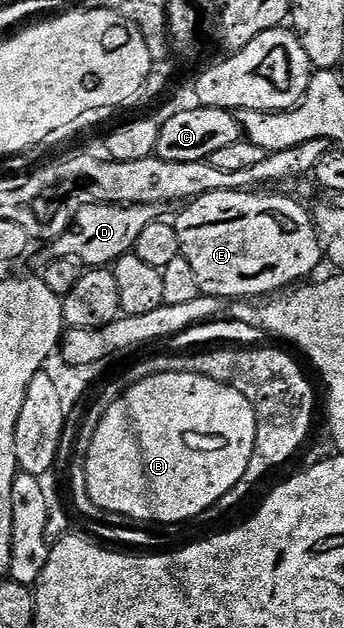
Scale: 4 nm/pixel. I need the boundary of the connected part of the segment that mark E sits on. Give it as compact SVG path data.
M251 189L205 193L190 200L179 219L174 220L175 232L179 238L179 253L189 261L202 294L224 301L267 297L303 281L298 279L313 274L318 269L319 262L324 262L325 252L319 242L319 232L315 230L315 220L310 210L306 211L297 200L290 199L287 195L255 194L259 193Z

